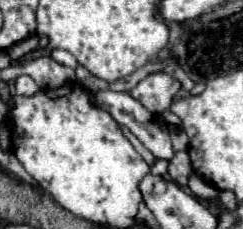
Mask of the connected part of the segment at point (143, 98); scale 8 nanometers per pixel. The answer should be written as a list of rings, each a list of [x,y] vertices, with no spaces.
[[[149,74],[129,94],[135,100],[139,100],[145,108],[149,108],[153,114],[161,114],[169,110],[173,96],[179,92],[179,88],[181,84],[167,74]]]

